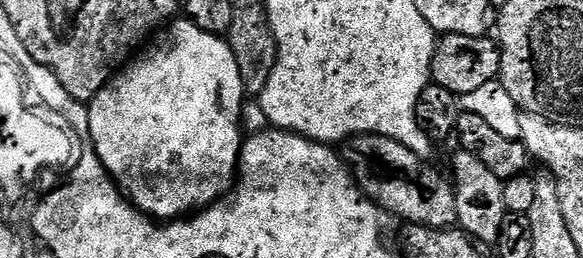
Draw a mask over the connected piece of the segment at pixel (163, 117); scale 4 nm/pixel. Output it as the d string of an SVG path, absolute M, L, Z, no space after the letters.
M187 17L177 18L163 32L163 35L164 40L160 40L160 37L153 38L127 66L117 70L112 80L92 98L91 103L87 104L86 111L88 111L88 135L92 138L91 150L95 151L97 157L102 161L105 172L112 176L117 187L144 214L152 216L157 221L175 221L202 211L205 207L211 207L213 203L225 198L231 192L234 180L238 175L242 146L240 110L244 107L246 92L242 85L242 73L238 69L238 61L234 57L231 47L221 36L211 35L198 29L198 25L194 25Z

